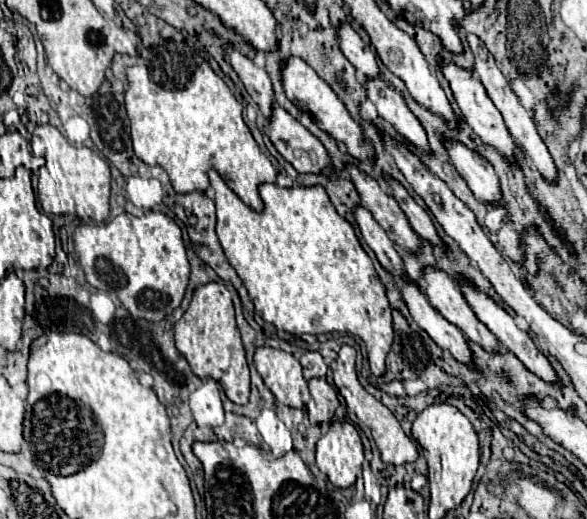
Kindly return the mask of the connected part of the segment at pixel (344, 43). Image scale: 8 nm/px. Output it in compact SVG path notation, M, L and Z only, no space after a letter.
M341 24L337 28L337 34L339 34L341 52L357 68L357 72L361 76L369 78L369 80L381 78L381 72L379 72L377 58L375 58L373 50L359 38L359 34L349 24Z

